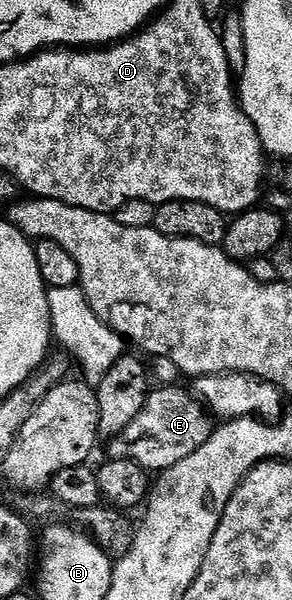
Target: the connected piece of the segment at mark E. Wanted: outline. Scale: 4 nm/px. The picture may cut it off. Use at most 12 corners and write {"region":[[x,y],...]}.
{"region":[[158,388],[109,455],[161,474],[208,442],[212,420]]}

